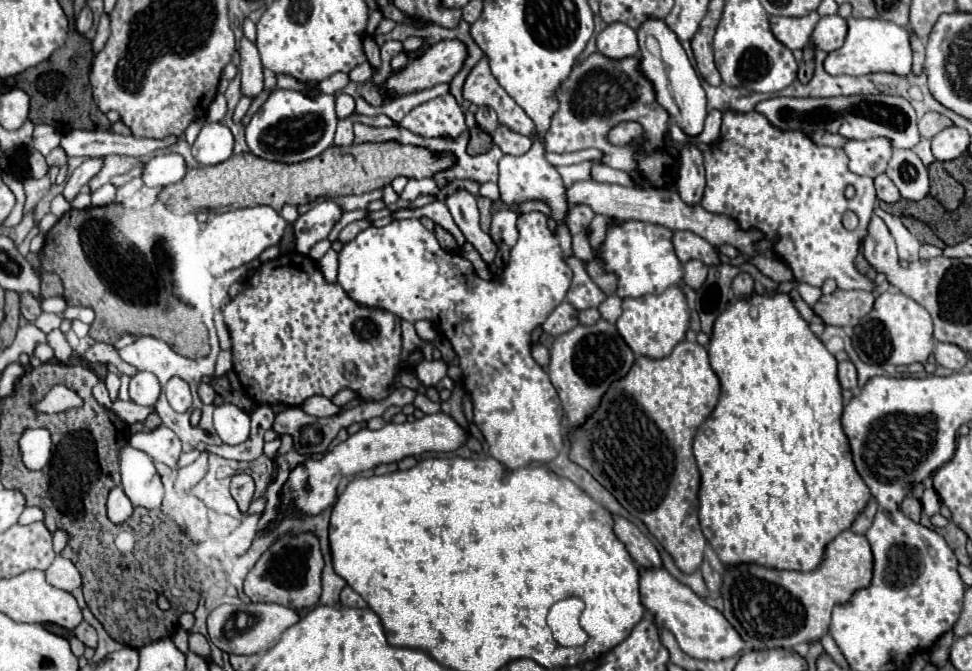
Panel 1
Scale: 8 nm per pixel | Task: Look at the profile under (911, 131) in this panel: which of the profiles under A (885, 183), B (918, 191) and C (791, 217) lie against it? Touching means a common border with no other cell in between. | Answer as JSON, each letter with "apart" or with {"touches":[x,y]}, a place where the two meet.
{"A":"apart","B":{"touches":[902,148]},"C":{"touches":[777,127]}}

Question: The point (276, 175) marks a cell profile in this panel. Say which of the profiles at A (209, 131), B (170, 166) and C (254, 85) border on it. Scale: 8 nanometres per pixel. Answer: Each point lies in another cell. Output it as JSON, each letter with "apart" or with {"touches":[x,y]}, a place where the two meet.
{"A":{"touches":[216,163]},"B":{"touches":[183,176]},"C":"apart"}

